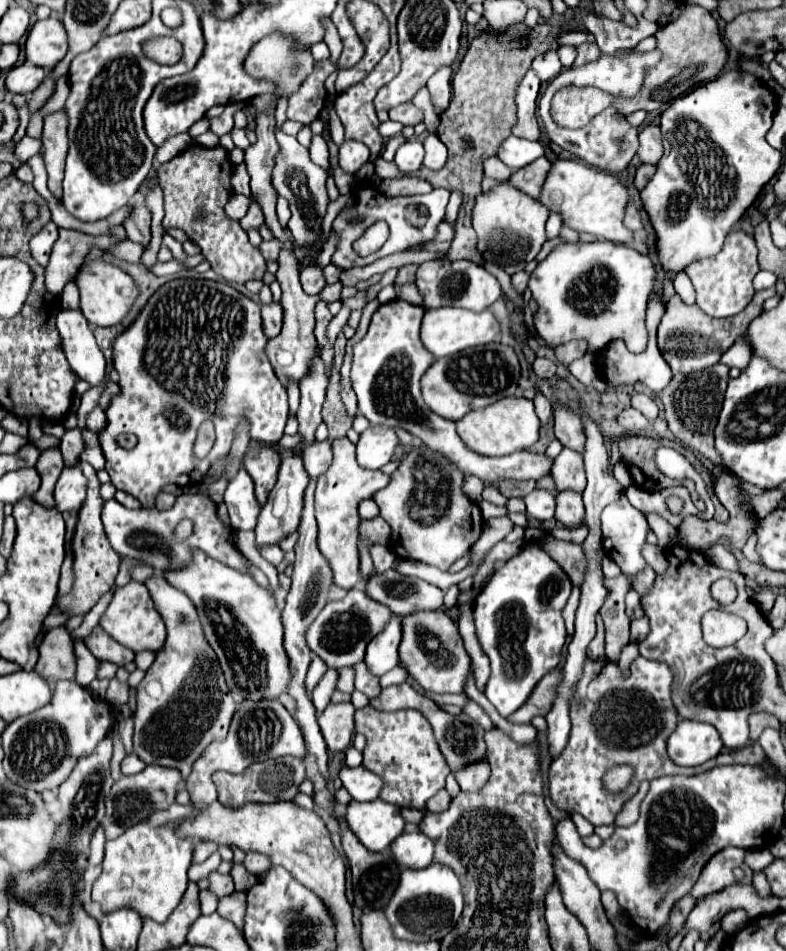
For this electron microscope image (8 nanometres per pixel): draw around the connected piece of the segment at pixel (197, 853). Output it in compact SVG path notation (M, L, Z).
M196 841L194 843L194 859L192 859L192 863L202 863L214 851L216 851L214 843L210 843L210 841Z

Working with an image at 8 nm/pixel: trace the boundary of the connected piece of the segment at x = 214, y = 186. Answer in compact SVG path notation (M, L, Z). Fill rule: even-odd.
M190 145L180 155L160 165L158 177L166 211L162 224L166 229L178 227L186 231L188 239L202 249L202 255L210 261L214 273L218 273L226 281L244 285L250 279L262 279L262 275L266 273L266 261L262 259L260 251L248 241L248 235L240 227L240 223L224 215L224 205L232 195L230 175L232 165L226 149L220 145L214 149ZM198 211L202 211L202 217L198 217Z

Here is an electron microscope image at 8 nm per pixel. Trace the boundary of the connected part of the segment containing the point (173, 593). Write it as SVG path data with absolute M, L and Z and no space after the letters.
M152 575L146 581L146 587L150 589L152 601L160 613L160 617L166 623L168 639L162 651L156 655L152 667L146 671L146 677L136 687L138 691L138 707L134 713L134 751L144 763L156 763L166 765L182 771L182 777L186 779L192 771L194 761L202 755L202 751L218 739L224 739L230 727L230 719L236 711L236 701L232 699L232 693L224 681L224 673L220 669L220 663L212 651L212 647L206 643L198 613L194 603L190 603L188 595L180 589L172 587L162 579L162 575Z

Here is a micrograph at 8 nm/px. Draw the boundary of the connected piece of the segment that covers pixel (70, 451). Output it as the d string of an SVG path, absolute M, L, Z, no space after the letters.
M78 427L66 429L66 433L60 439L60 451L64 455L64 463L66 465L76 465L82 447L84 447L84 441L82 441L80 429Z

